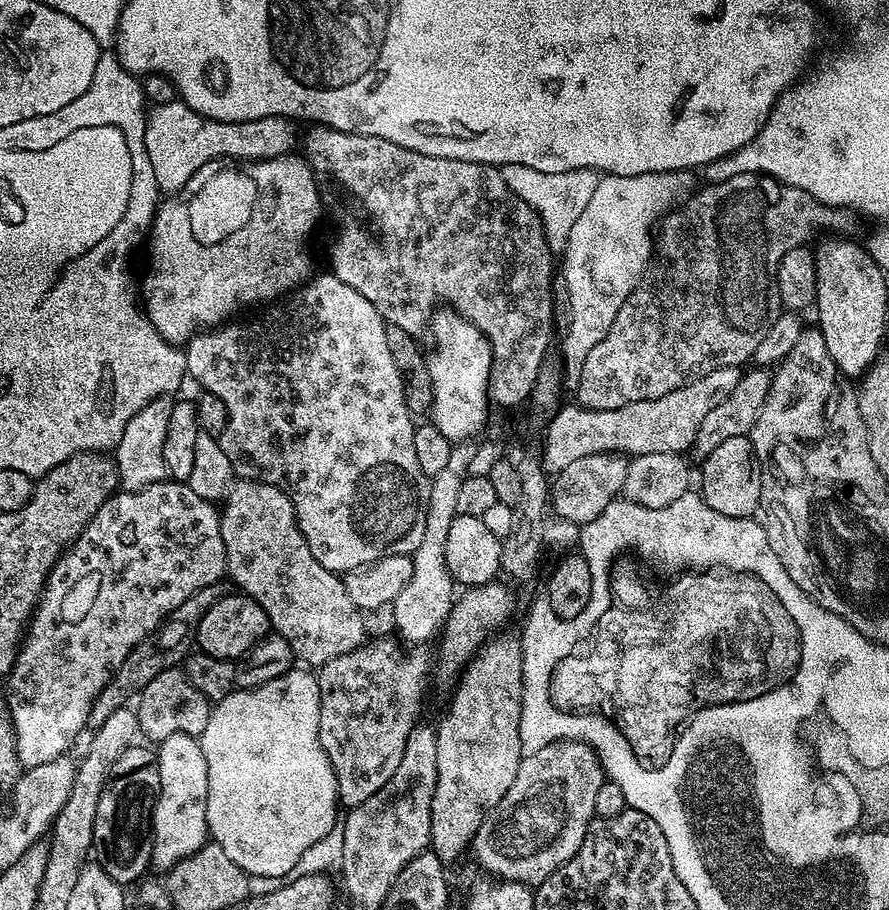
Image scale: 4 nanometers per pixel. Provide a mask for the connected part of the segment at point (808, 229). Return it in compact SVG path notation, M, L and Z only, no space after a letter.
M743 172L742 174L734 174L734 178L723 177L715 182L708 182L708 185L701 192L699 190L693 191L684 202L685 204L677 212L670 213L671 211L669 211L659 221L658 231L654 236L656 277L653 280L645 279L637 284L636 289L630 294L630 298L626 298L626 302L622 302L622 310L618 310L618 318L614 318L614 326L610 326L606 338L602 338L602 342L598 342L598 346L594 346L594 350L590 350L590 354L586 354L586 362L580 371L580 379L574 384L574 388L576 388L575 403L579 407L590 410L614 410L634 402L662 398L662 394L670 394L670 390L678 390L698 378L710 374L710 370L747 365L751 361L754 350L758 350L762 338L766 338L770 326L782 311L776 275L785 254L795 248L805 247L809 243L808 239L815 232L835 234L840 238L847 237L855 230L856 220L858 221L857 213L850 208L831 208L829 204L818 202L813 196L806 194L806 190L795 188L789 184L781 184L774 177L765 176L759 172Z

